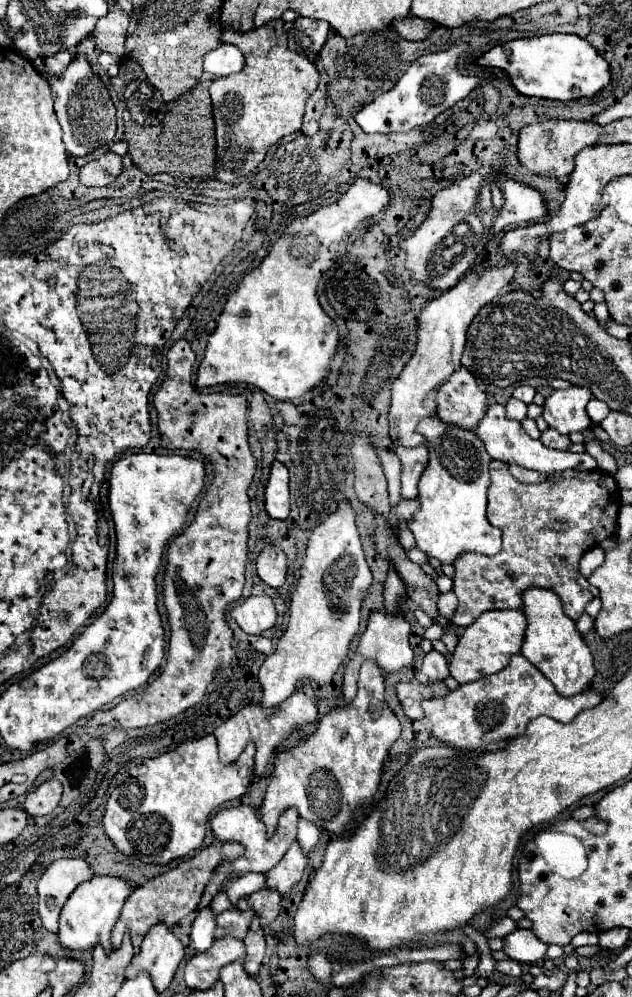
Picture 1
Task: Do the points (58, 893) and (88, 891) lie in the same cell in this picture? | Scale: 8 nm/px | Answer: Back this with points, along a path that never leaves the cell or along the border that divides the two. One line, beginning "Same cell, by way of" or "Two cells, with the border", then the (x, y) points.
Two cells, with the border (57, 933), (59, 930), (59, 917), (64, 904), (82, 882), (87, 882), (94, 876)

